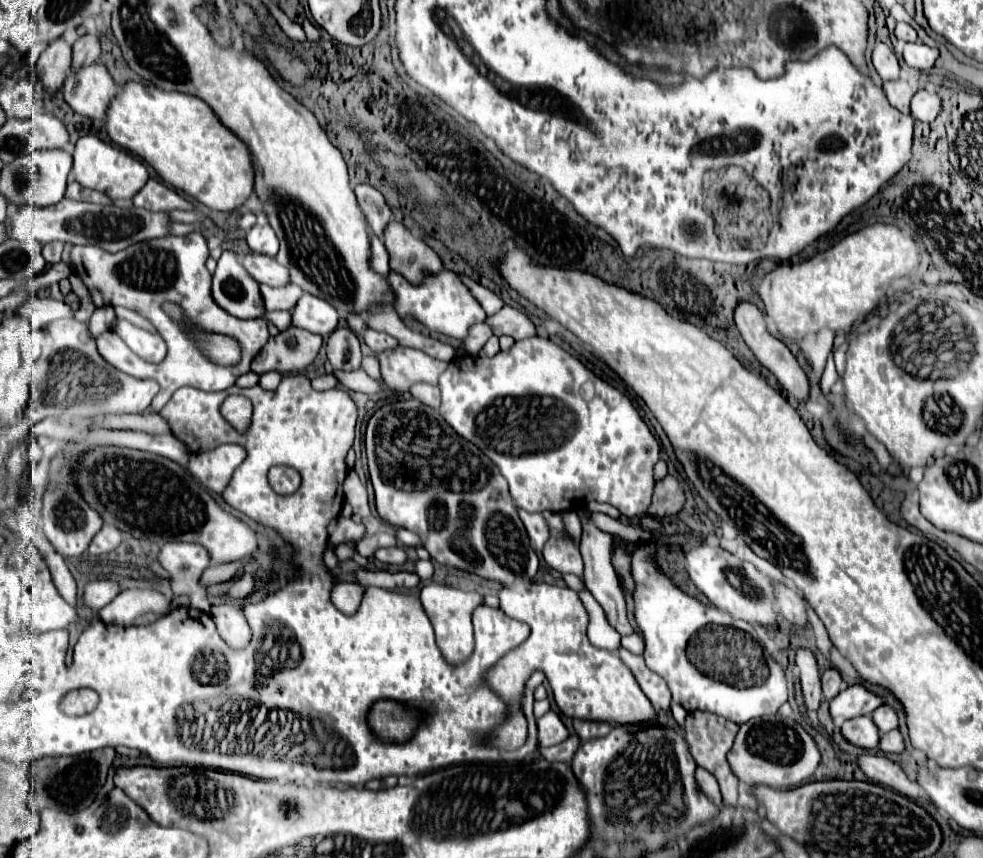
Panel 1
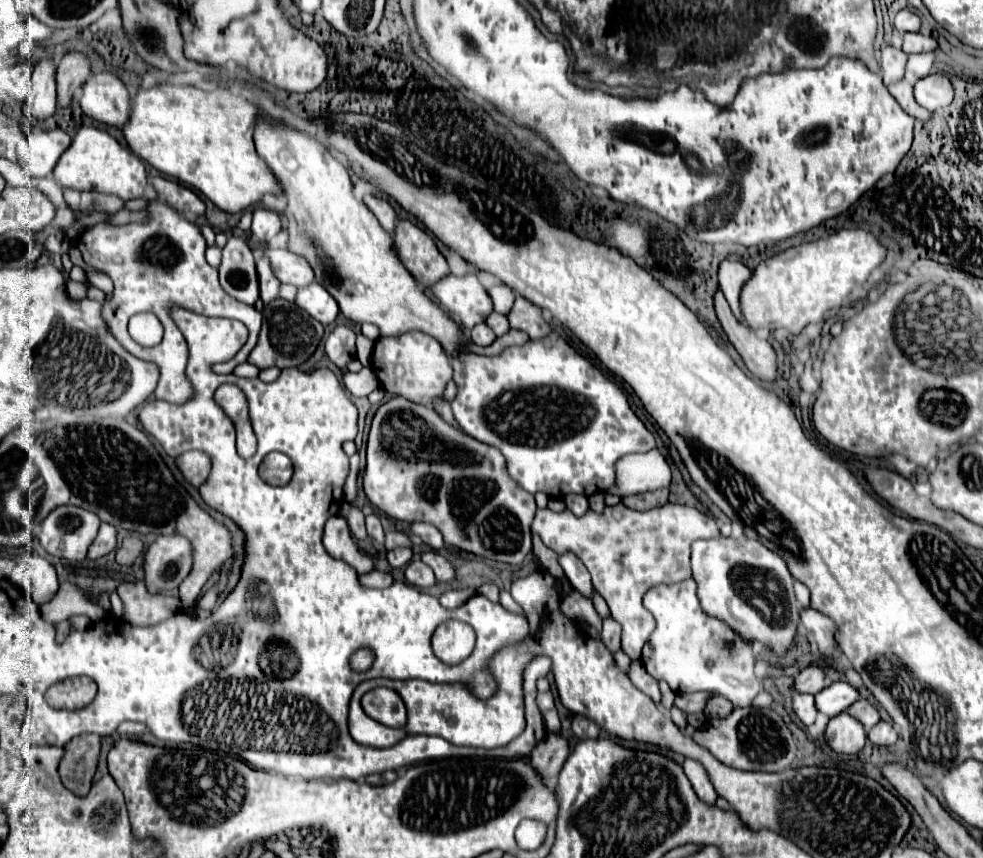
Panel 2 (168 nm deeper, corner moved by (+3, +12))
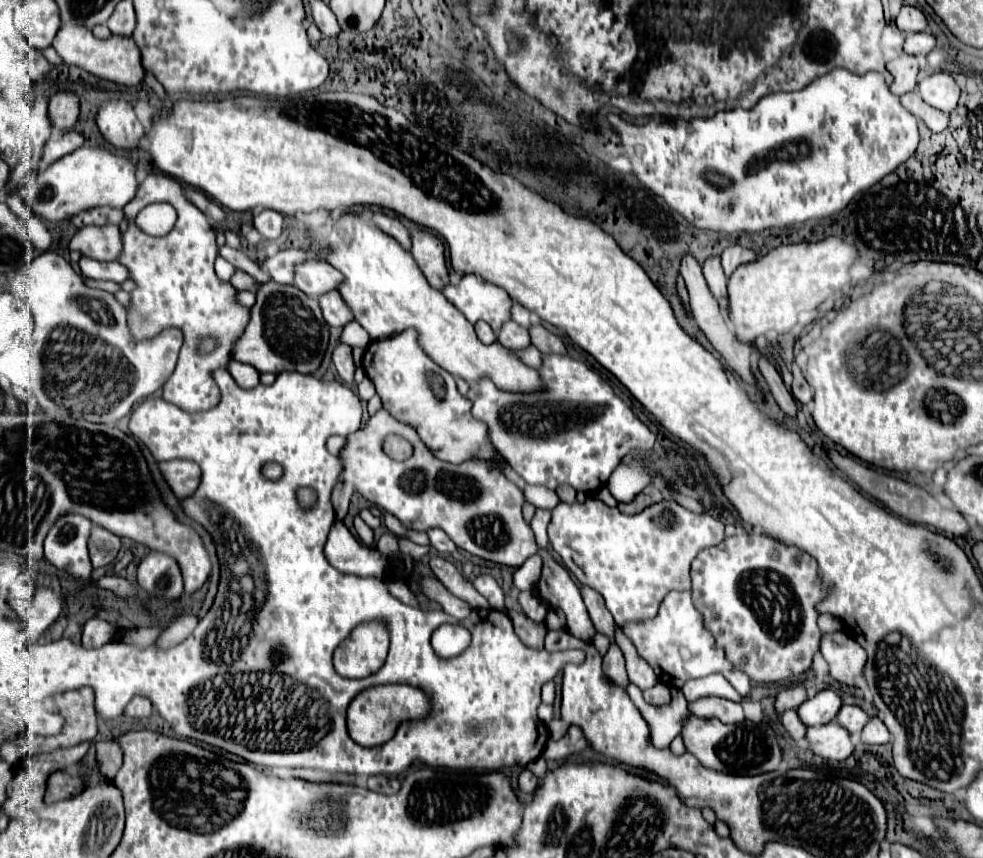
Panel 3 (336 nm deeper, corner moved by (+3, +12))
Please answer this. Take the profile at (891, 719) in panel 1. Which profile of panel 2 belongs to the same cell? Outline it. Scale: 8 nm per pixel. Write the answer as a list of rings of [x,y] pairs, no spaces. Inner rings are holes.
[[[860,699],[858,703],[854,703],[854,707],[850,707],[848,713],[854,715],[856,719],[860,719],[860,723],[862,723],[866,729],[874,727],[874,725],[880,721],[878,709],[876,709],[868,699]]]

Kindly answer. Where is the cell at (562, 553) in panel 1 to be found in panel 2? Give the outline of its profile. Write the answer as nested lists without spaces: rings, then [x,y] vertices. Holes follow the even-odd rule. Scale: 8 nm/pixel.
[[[566,551],[566,555],[562,553],[562,555],[558,557],[558,563],[562,565],[562,569],[564,569],[568,581],[572,583],[572,587],[574,587],[576,591],[580,591],[582,595],[590,597],[590,591],[594,591],[594,587],[592,587],[592,581],[590,581],[590,573],[586,571],[586,567],[584,567],[584,563],[578,559],[578,555],[572,553],[572,551]]]

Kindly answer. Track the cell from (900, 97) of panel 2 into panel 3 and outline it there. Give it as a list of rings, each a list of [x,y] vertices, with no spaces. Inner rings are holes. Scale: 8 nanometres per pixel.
[[[914,91],[914,93],[910,93],[910,95],[902,95],[900,101],[902,101],[902,105],[908,107],[918,119],[922,119],[934,133],[942,133],[942,131],[948,129],[948,123],[950,123],[948,115],[942,113],[942,111],[938,111],[938,109],[934,109],[934,107],[930,107],[930,105],[926,105],[926,103],[922,101],[922,97],[918,95],[918,91]]]

